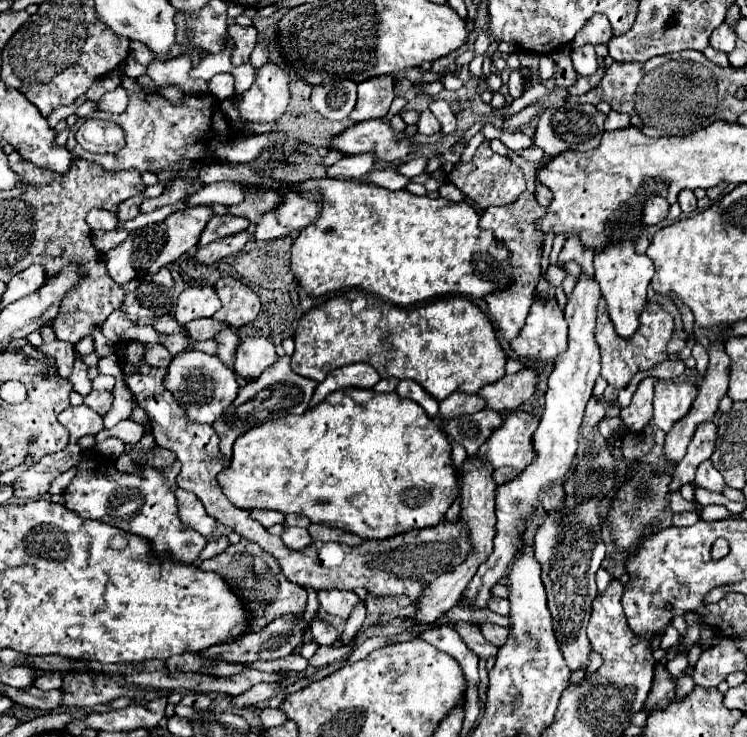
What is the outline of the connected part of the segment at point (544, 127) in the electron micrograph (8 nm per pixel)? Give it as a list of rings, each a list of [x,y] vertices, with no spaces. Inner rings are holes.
[[[564,101],[562,105],[550,105],[542,111],[542,115],[538,119],[538,127],[532,137],[532,145],[540,147],[544,153],[548,153],[552,157],[558,153],[564,153],[564,151],[590,151],[602,139],[604,119],[606,119],[606,115],[602,115],[594,105],[578,105],[578,109],[574,105],[570,105],[568,101]]]

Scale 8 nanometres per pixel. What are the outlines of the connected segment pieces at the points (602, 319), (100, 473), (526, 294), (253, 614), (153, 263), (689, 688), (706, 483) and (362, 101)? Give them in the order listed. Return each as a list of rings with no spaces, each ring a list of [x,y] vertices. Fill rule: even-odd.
[[[600,299],[596,339],[598,339],[598,345],[600,345],[600,353],[602,353],[602,377],[608,381],[608,387],[602,395],[602,399],[608,399],[606,403],[616,403],[614,399],[618,397],[618,391],[622,387],[626,387],[628,381],[638,371],[646,371],[646,369],[658,365],[660,361],[664,361],[666,359],[666,343],[668,343],[672,333],[674,333],[672,315],[668,311],[664,311],[664,307],[660,303],[648,301],[642,315],[640,315],[640,327],[636,329],[636,335],[632,335],[632,339],[620,339],[620,335],[616,335],[614,325],[608,317],[606,303],[604,303],[604,299]]]
[[[70,405],[68,409],[64,409],[58,415],[58,421],[70,433],[68,447],[60,453],[40,459],[36,465],[32,465],[28,471],[24,471],[14,481],[14,497],[34,499],[44,493],[45,477],[46,479],[58,477],[58,473],[64,473],[64,471],[76,467],[76,475],[64,491],[64,499],[66,499],[64,507],[68,507],[70,511],[76,511],[84,519],[98,519],[98,521],[114,525],[126,533],[136,533],[140,537],[146,537],[152,543],[156,553],[170,551],[174,559],[180,559],[184,563],[194,563],[208,541],[200,533],[186,527],[178,517],[178,505],[176,505],[174,491],[178,489],[176,477],[180,473],[180,461],[172,463],[166,469],[154,469],[148,465],[140,465],[140,469],[132,471],[132,473],[118,471],[116,465],[114,465],[114,469],[110,469],[108,461],[94,461],[92,457],[82,457],[80,445],[78,445],[80,437],[84,437],[88,433],[102,431],[102,417],[100,415],[96,415],[86,405],[80,405],[80,407]],[[58,459],[62,459],[60,469],[58,469]]]
[[[524,191],[518,201],[514,201],[512,205],[504,205],[504,207],[490,207],[482,213],[480,217],[480,227],[482,229],[490,229],[494,233],[494,237],[508,249],[510,253],[510,261],[512,261],[512,287],[504,289],[504,291],[496,291],[496,295],[486,295],[486,303],[490,309],[490,315],[494,317],[500,335],[506,341],[512,341],[520,329],[524,327],[526,315],[530,311],[532,305],[532,295],[536,291],[536,285],[540,281],[540,257],[542,257],[542,247],[544,247],[544,233],[540,231],[540,227],[536,225],[538,219],[542,219],[546,215],[546,209],[542,209],[536,203],[536,197],[530,191]]]
[[[240,539],[220,555],[202,561],[200,569],[222,575],[222,579],[230,583],[234,593],[244,599],[244,605],[250,611],[250,631],[260,631],[280,615],[300,615],[306,607],[304,587],[288,581],[280,571],[280,565],[276,565],[276,559],[248,539]]]
[[[190,207],[180,213],[172,213],[164,221],[158,221],[158,223],[146,225],[144,229],[132,231],[124,243],[110,249],[108,255],[104,253],[104,263],[106,263],[108,275],[114,279],[114,283],[118,283],[122,287],[124,283],[130,283],[136,277],[152,275],[152,273],[160,271],[160,267],[174,263],[176,259],[180,259],[182,253],[196,247],[200,233],[212,215],[214,213],[210,207]]]
[[[679,676],[676,682],[677,700],[683,699],[686,695],[691,693],[694,689],[694,681],[692,676]]]
[[[704,461],[700,463],[700,467],[696,469],[696,479],[694,479],[694,485],[696,487],[704,487],[704,489],[710,489],[710,491],[722,491],[722,487],[726,485],[722,475],[716,471],[716,467],[712,465],[712,461]]]
[[[380,75],[358,85],[358,103],[350,113],[354,123],[386,117],[394,95],[394,75]]]

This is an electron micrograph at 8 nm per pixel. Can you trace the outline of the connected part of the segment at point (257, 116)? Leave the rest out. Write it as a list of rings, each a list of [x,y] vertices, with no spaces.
[[[276,63],[258,69],[252,87],[242,93],[238,109],[248,121],[276,121],[290,103],[290,75]]]

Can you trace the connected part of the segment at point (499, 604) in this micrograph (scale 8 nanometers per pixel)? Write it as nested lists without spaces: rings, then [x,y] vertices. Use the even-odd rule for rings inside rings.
[[[492,597],[492,603],[488,603],[488,609],[498,613],[498,615],[508,615],[510,613],[510,603],[508,603],[508,599]]]

